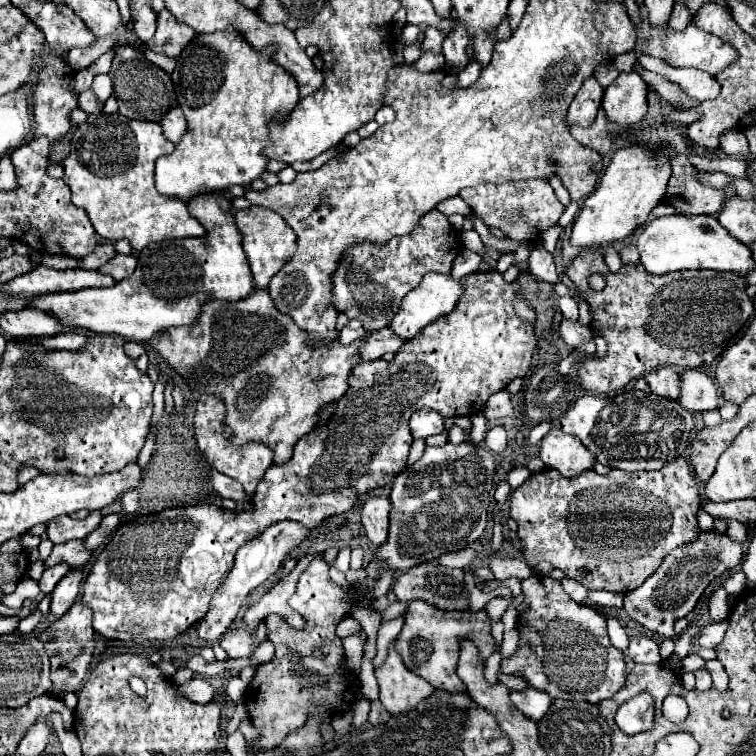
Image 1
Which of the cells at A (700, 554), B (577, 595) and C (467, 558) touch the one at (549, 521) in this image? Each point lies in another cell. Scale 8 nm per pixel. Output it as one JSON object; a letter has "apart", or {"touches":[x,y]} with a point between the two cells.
{"A":{"touches":[662,561]},"B":{"touches":[579,581]},"C":"apart"}

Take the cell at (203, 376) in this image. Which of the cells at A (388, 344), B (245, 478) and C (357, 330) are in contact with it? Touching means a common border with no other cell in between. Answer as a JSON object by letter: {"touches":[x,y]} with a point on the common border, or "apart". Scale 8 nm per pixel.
{"A":{"touches":[362,345]},"B":{"touches":[224,417]},"C":{"touches":[352,341]}}

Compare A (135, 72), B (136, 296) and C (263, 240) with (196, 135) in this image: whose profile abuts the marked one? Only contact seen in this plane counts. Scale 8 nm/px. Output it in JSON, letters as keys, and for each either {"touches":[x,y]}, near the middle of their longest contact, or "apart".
{"A":{"touches":[174,89]},"B":{"touches":[203,195]},"C":"apart"}

